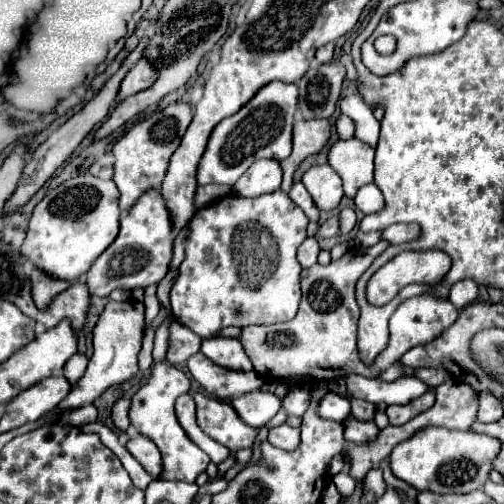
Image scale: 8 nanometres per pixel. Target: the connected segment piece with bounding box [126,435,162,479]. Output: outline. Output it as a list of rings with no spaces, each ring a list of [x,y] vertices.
[[[136,435],[126,443],[126,449],[132,453],[134,459],[138,459],[138,463],[142,463],[142,467],[152,475],[152,479],[160,479],[162,475],[160,453],[158,453],[158,447],[148,437]]]

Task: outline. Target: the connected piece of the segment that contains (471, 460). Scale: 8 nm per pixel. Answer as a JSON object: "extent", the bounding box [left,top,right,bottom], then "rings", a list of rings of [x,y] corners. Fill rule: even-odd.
{"extent":[390,427,500,493],"rings":[[[426,427],[418,431],[416,435],[410,437],[410,441],[402,441],[396,445],[390,453],[390,469],[392,473],[412,485],[418,493],[422,491],[432,491],[432,493],[470,493],[476,489],[482,489],[482,485],[488,481],[488,473],[492,469],[492,459],[500,451],[500,441],[482,435],[482,433],[472,433],[472,431],[450,431],[444,427]]]}

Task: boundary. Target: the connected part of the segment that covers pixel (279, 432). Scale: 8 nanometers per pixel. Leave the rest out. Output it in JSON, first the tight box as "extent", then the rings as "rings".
{"extent":[268,423,300,451],"rings":[[[286,423],[270,429],[268,433],[268,443],[280,449],[286,449],[286,451],[294,451],[298,447],[298,441],[300,441],[300,429],[288,427]]]}

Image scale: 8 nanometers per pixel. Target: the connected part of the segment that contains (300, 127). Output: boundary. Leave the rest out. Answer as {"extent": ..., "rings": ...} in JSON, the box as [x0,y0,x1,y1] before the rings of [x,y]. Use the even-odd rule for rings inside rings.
{"extent":[280,119,330,193],"rings":[[[300,119],[294,123],[294,131],[292,131],[294,149],[292,149],[290,157],[280,163],[283,171],[280,189],[284,193],[289,193],[290,187],[293,185],[294,171],[298,169],[298,165],[308,155],[318,153],[326,145],[328,137],[330,137],[330,123],[326,119],[310,119],[310,121]]]}

